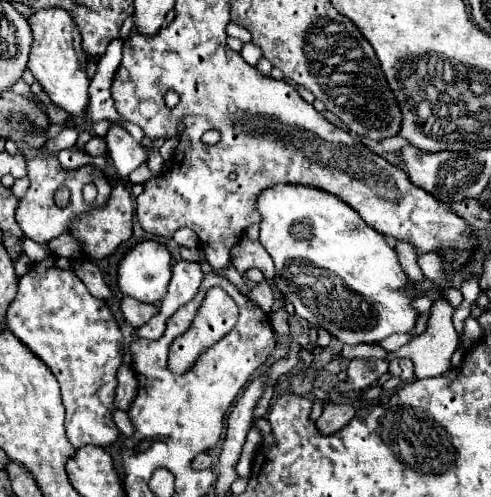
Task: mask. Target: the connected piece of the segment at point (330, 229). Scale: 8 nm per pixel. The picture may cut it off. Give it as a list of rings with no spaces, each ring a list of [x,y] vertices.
[[[285,184],[263,192],[257,200],[257,210],[263,216],[259,240],[277,268],[275,288],[293,302],[295,312],[311,326],[325,328],[343,344],[375,344],[395,332],[403,334],[415,328],[419,310],[413,308],[411,302],[417,292],[415,284],[407,280],[397,260],[397,252],[379,232],[363,224],[343,200],[319,192],[317,188]]]

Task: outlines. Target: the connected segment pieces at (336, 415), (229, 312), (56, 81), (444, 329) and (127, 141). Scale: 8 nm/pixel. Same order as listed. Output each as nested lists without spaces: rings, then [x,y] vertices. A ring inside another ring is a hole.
[[[327,404],[321,418],[317,420],[317,430],[321,434],[335,434],[337,430],[341,430],[351,418],[355,416],[355,408],[347,406],[347,404]]]
[[[220,287],[211,288],[204,301],[201,304],[189,330],[183,332],[181,336],[177,336],[173,342],[171,342],[171,348],[169,348],[169,370],[175,372],[175,374],[183,374],[187,372],[199,358],[205,350],[209,350],[217,340],[221,340],[237,322],[237,305],[234,300]]]
[[[51,8],[43,12],[33,12],[29,18],[33,30],[33,50],[29,60],[29,70],[41,84],[43,92],[51,98],[55,106],[65,110],[69,116],[85,116],[89,106],[89,76],[87,76],[87,56],[81,48],[81,34],[75,22],[61,8]]]
[[[435,300],[433,302],[433,308],[431,308],[431,318],[429,318],[429,326],[427,330],[411,340],[409,344],[405,344],[403,348],[392,352],[386,360],[391,362],[397,358],[411,358],[413,364],[415,364],[415,378],[431,378],[431,376],[441,376],[445,374],[449,368],[451,368],[451,356],[453,352],[457,350],[459,346],[459,334],[455,332],[453,328],[453,322],[451,322],[451,316],[453,316],[453,308],[449,306],[449,302],[445,300]]]
[[[113,124],[111,130],[105,136],[107,142],[107,150],[109,150],[109,158],[117,168],[117,174],[125,180],[133,170],[137,170],[139,166],[147,164],[147,152],[141,144],[137,144],[137,140],[123,130],[121,126]]]

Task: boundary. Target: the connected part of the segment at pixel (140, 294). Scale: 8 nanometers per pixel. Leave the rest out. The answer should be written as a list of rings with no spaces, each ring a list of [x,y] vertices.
[[[155,240],[141,242],[133,250],[125,254],[125,258],[119,264],[119,288],[125,296],[131,296],[139,302],[161,302],[167,294],[167,286],[171,280],[171,256],[167,248]]]

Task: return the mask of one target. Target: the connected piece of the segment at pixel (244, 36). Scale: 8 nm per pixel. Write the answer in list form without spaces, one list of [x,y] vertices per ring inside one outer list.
[[[229,22],[229,24],[227,24],[225,32],[227,32],[227,36],[239,38],[241,42],[249,42],[249,40],[251,40],[251,34],[249,34],[243,26],[237,26],[237,24],[233,24],[233,22]]]

